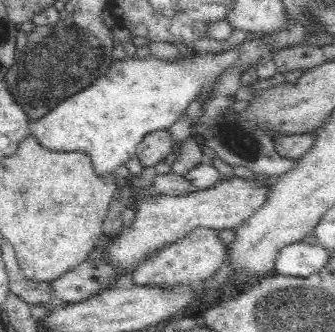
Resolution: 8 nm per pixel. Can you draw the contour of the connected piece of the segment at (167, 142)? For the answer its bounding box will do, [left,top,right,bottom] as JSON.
[136,129,174,166]

